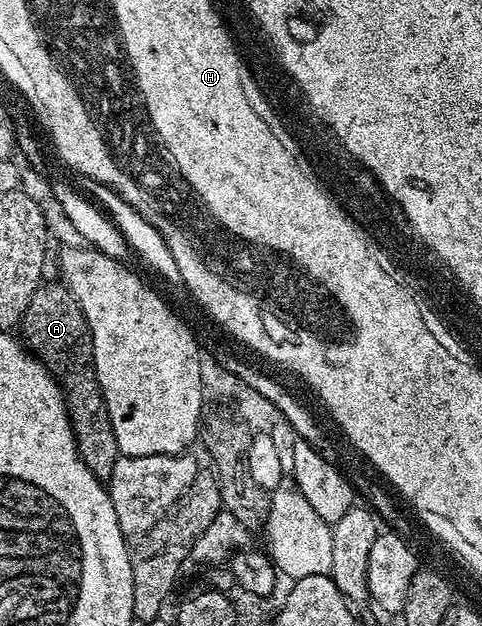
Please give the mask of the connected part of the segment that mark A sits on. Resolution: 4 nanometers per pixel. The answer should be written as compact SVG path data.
M43 281L42 285L36 288L36 292L32 292L28 308L24 308L21 330L21 341L31 351L36 352L37 357L62 388L79 456L97 478L108 480L120 455L116 444L116 432L112 432L110 409L106 407L98 383L98 374L94 371L94 346L88 320L80 304L61 281Z

